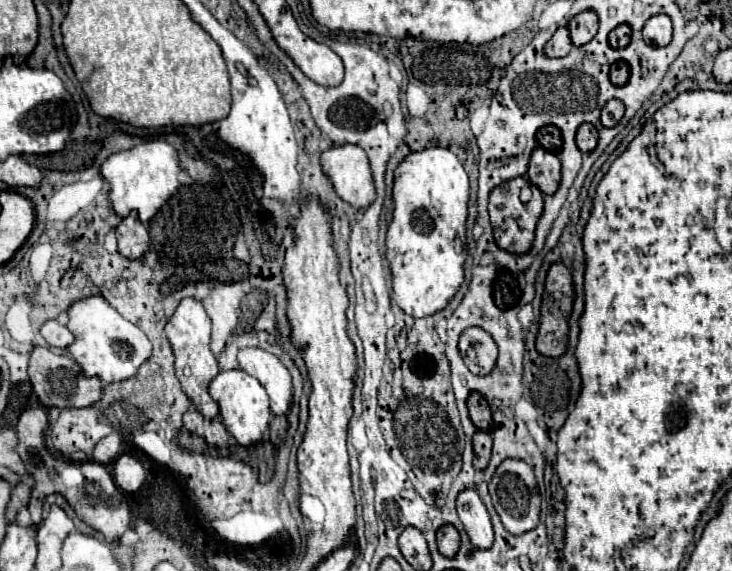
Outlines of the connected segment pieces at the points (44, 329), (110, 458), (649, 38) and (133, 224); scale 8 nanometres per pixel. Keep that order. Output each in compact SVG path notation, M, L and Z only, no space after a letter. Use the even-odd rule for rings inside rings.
M47 320L41 324L41 336L47 340L47 344L57 348L67 348L73 342L73 334L61 326L57 320Z
M113 432L107 438L101 438L97 442L95 452L93 452L93 460L99 464L111 464L111 462L115 462L119 452L121 452L121 436L117 432Z
M655 14L643 28L643 40L655 46L667 46L671 42L671 18L667 14Z
M129 214L119 222L115 228L117 240L119 240L119 254L125 258L141 258L149 248L149 232L139 222L137 214Z

